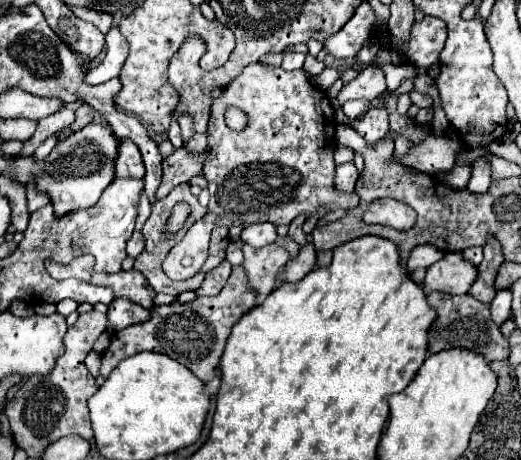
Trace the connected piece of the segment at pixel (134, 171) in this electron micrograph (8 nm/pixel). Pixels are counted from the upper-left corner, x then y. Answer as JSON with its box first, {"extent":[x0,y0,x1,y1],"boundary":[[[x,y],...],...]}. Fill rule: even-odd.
{"extent":[116,140,144,178],"boundary":[[[132,140],[120,142],[120,154],[116,160],[116,178],[144,178],[144,164],[138,146]]]}

